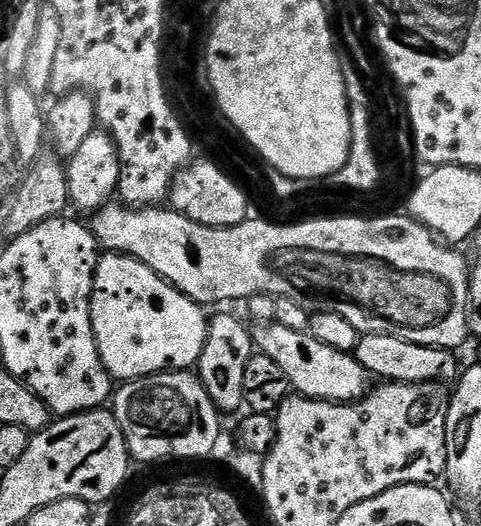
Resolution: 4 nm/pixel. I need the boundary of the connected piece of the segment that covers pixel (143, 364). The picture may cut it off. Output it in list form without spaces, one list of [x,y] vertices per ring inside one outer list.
[[[108,253],[96,266],[94,277],[94,289],[92,290],[92,328],[94,329],[94,341],[98,345],[98,353],[102,357],[102,365],[107,369],[109,375],[116,381],[131,381],[133,379],[144,379],[147,375],[161,375],[164,371],[186,371],[195,368],[202,357],[202,349],[206,345],[208,336],[209,316],[204,316],[205,308],[195,303],[188,295],[183,295],[179,289],[167,283],[164,278],[154,269],[150,269],[142,261],[132,259],[129,255],[117,255]]]

